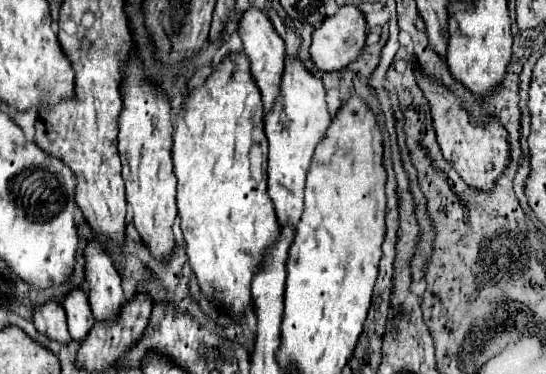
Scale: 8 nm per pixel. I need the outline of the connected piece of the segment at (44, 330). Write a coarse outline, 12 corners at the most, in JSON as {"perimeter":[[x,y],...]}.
{"perimeter":[[58,302],[34,312],[34,326],[56,342],[72,342],[66,312]]}

